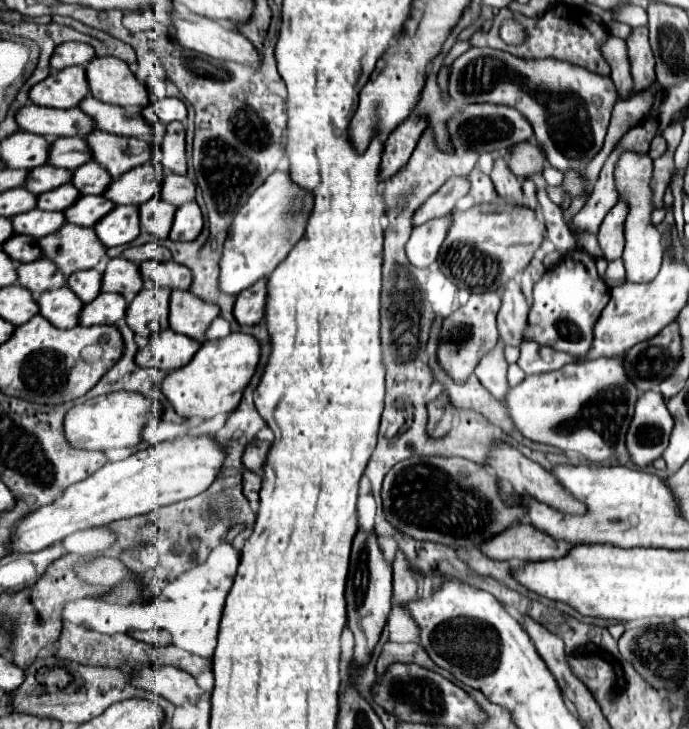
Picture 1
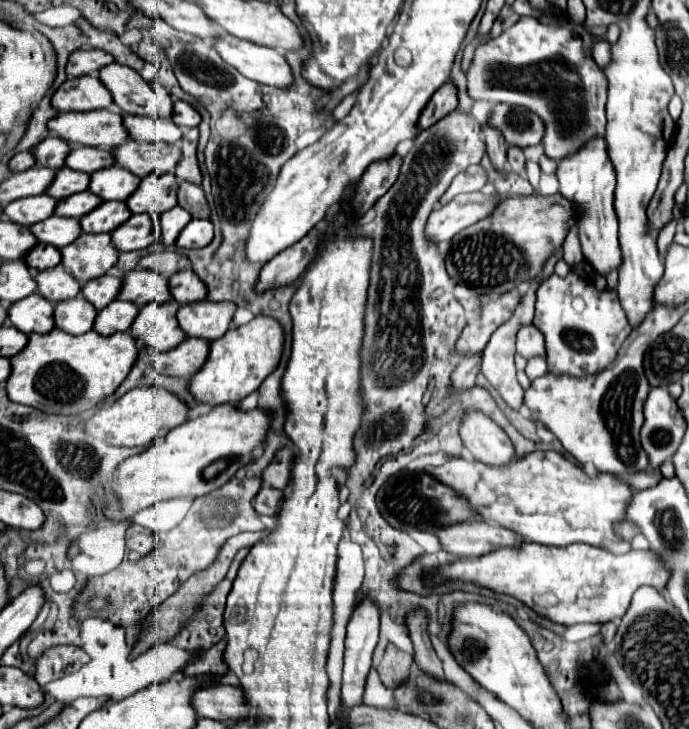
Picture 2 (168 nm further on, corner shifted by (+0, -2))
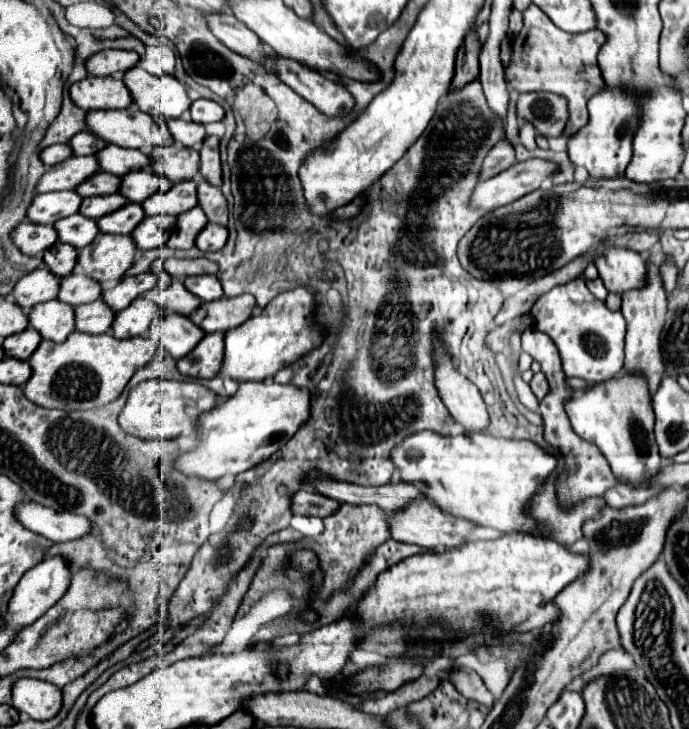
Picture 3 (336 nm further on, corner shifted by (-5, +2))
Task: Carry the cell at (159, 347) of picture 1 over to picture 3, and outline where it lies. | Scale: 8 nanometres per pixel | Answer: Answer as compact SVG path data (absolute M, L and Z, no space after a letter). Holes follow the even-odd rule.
M208 333L192 353L178 359L178 371L186 377L212 379L224 361L224 333Z

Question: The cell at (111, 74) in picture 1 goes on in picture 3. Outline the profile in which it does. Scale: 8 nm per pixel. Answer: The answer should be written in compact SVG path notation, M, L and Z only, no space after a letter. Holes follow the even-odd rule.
M136 65L126 71L124 83L140 111L152 117L178 119L192 105L186 85L182 85L174 75L156 77Z

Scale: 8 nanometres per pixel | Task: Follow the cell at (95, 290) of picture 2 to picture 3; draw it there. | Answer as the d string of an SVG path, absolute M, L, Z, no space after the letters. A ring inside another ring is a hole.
M142 273L142 275L134 275L134 277L126 277L122 279L114 289L104 291L104 301L106 305L110 305L114 311L122 311L126 309L134 299L138 299L140 295L144 295L146 291L154 289L160 285L158 275L154 273Z

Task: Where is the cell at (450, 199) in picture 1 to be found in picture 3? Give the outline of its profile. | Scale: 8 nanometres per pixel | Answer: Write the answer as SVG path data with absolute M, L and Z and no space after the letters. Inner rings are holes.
M508 139L498 141L498 145L494 145L494 149L486 155L484 159L484 169L480 173L480 179L488 179L498 175L500 171L508 169L510 165L516 163L516 153L514 153L514 145Z

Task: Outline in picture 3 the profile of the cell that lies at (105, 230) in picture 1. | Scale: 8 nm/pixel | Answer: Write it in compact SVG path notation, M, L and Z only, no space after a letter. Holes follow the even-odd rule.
M154 215L154 217L144 217L144 221L134 229L132 239L138 245L138 249L148 251L166 245L172 229L174 229L176 217L170 215Z

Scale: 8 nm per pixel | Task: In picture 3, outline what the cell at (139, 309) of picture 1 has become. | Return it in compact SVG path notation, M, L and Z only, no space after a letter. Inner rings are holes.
M166 313L164 319L154 321L154 325L158 325L160 345L174 359L182 359L186 353L190 353L206 335L184 315L168 315Z

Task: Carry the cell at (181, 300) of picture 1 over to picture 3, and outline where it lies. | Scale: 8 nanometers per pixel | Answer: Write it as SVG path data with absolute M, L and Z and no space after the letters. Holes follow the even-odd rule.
M240 295L240 297L222 297L218 301L202 303L200 309L196 309L190 319L204 329L206 333L214 331L228 331L238 325L242 325L246 319L252 317L256 301L252 295Z

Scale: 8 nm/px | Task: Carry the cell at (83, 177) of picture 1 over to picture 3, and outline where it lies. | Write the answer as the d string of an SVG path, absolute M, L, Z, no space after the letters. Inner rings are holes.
M134 171L122 177L122 187L120 193L128 197L132 203L142 203L146 197L152 197L154 193L170 189L170 181L166 177L158 177L158 173L150 171Z

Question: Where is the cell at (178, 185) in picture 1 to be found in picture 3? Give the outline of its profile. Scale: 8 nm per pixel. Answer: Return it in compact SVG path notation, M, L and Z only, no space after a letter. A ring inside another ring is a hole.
M202 181L198 185L198 201L210 223L228 225L228 201L218 187Z

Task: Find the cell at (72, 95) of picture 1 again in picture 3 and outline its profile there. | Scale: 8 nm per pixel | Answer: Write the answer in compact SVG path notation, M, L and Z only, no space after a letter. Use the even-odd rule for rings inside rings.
M86 77L70 87L72 101L84 111L94 109L126 109L132 105L132 97L122 79L116 77Z

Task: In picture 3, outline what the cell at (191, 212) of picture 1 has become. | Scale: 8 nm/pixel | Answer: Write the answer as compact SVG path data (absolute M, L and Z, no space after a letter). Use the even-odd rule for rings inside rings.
M208 223L202 233L198 235L196 239L196 247L200 251L220 251L224 245L226 245L226 239L228 239L228 229L222 227L222 225L214 225L214 223Z

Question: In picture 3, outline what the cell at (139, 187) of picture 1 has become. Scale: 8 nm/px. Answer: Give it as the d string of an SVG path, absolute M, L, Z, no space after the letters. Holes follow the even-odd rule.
M184 181L172 185L170 191L156 193L148 197L142 207L146 215L182 215L198 205L198 193L196 193L196 181Z

